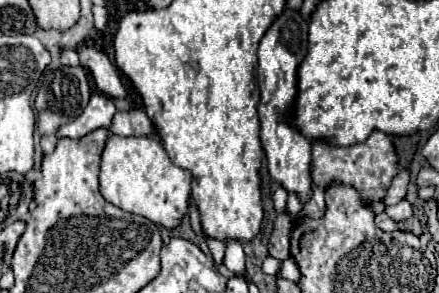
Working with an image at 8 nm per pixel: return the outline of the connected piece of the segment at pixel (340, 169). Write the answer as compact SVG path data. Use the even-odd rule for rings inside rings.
M375 130L365 142L353 146L333 146L327 140L313 142L313 180L323 190L329 186L329 182L339 180L361 190L361 196L367 202L383 200L397 172L399 172L399 164L391 138L379 130Z

